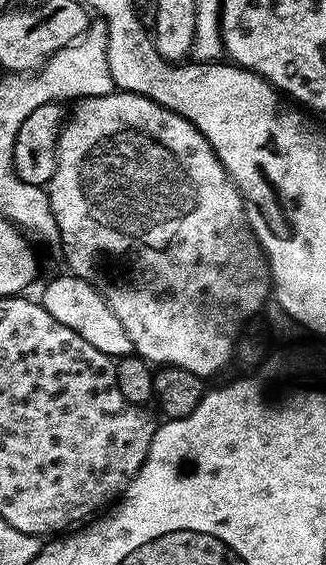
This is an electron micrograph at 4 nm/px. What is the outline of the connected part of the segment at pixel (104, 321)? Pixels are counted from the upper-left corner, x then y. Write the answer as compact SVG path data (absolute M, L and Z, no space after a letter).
M62 272L58 278L53 278L46 284L45 291L39 295L39 301L43 308L47 308L47 312L51 312L51 316L55 316L55 320L59 320L59 324L67 324L71 332L79 332L79 336L83 336L87 344L95 344L95 348L99 348L99 352L103 352L108 358L120 360L134 353L131 336L127 336L123 324L119 324L104 296L87 280Z

